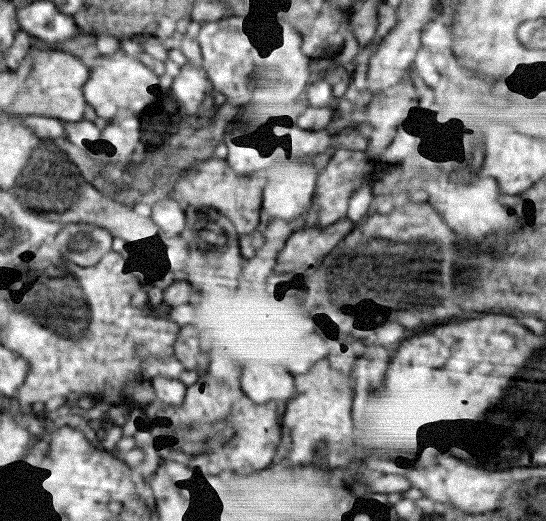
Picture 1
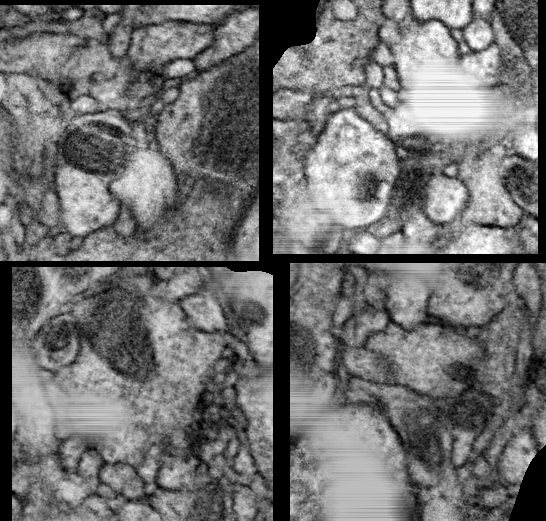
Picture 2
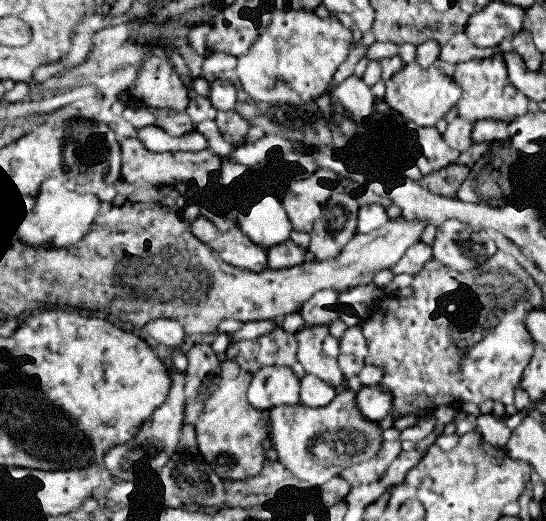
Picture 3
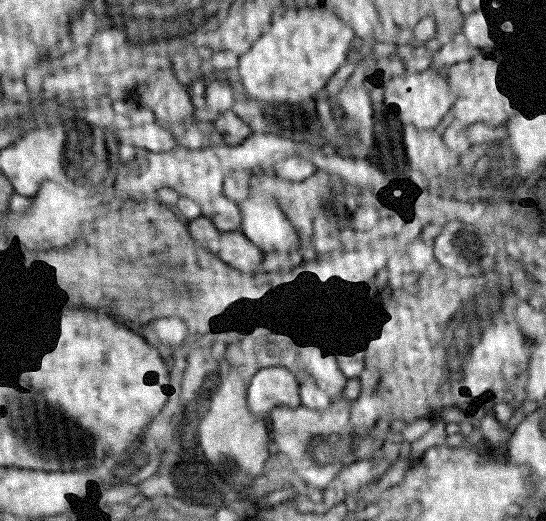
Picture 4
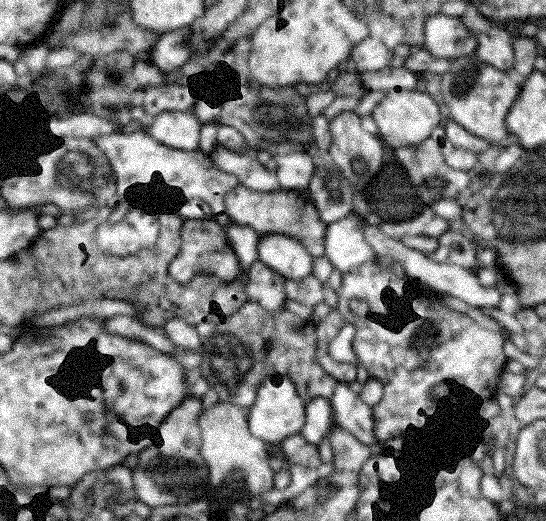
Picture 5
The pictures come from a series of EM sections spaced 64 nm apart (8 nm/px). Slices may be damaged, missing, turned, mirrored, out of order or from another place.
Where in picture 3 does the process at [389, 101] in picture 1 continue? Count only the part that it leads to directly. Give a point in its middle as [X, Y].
[178, 125]

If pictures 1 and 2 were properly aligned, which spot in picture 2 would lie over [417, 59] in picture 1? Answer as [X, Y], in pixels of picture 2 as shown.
[21, 76]

